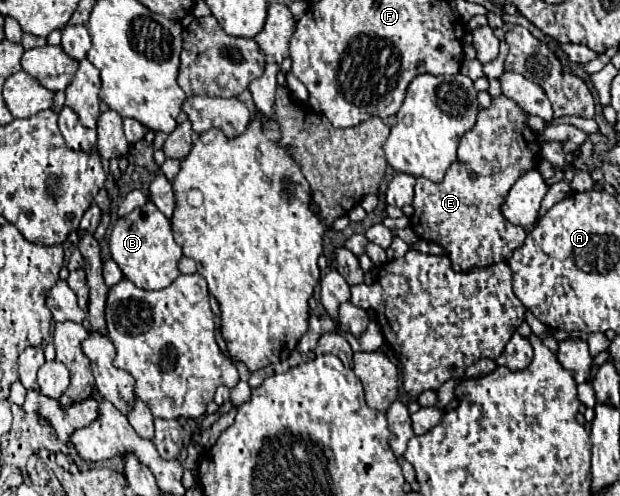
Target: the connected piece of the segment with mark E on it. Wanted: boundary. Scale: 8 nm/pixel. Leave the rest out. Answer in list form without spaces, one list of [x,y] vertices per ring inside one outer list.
[[[505,95],[491,101],[491,107],[481,109],[477,115],[477,125],[463,135],[459,143],[459,159],[447,169],[445,179],[441,183],[431,183],[423,177],[417,177],[415,185],[415,213],[411,217],[411,229],[425,241],[437,241],[441,247],[445,247],[449,259],[453,261],[453,267],[457,271],[467,271],[469,267],[487,267],[489,263],[503,263],[509,261],[509,255],[521,243],[525,241],[525,229],[511,225],[499,211],[501,203],[505,201],[505,195],[509,193],[509,187],[527,171],[537,167],[539,161],[539,139],[533,129],[525,123],[527,113],[517,107],[511,99]]]

